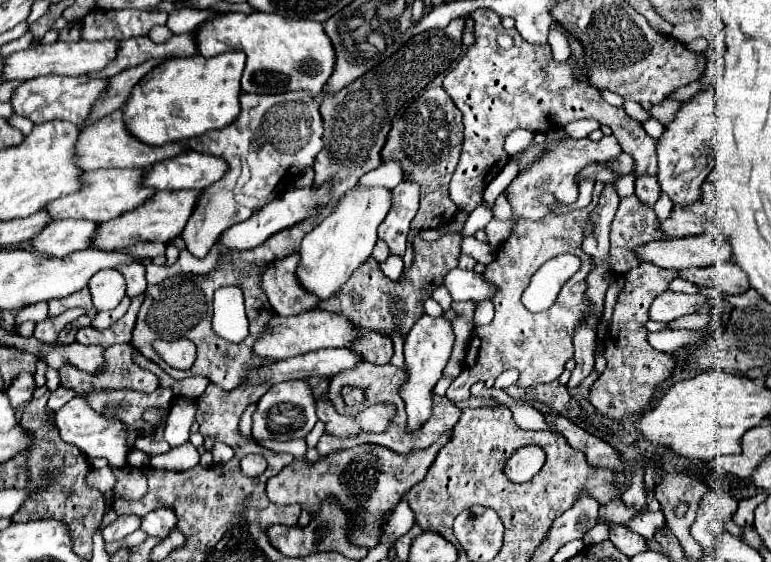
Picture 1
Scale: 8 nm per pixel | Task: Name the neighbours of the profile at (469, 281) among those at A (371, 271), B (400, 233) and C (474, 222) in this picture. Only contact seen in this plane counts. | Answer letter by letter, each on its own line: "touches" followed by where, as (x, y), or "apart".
A: touches (446, 274)
B: apart
C: apart

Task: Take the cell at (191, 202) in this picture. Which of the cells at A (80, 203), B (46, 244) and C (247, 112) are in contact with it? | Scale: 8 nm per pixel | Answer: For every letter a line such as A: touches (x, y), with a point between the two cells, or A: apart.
A: touches (129, 210)
B: touches (92, 235)
C: touches (192, 213)

